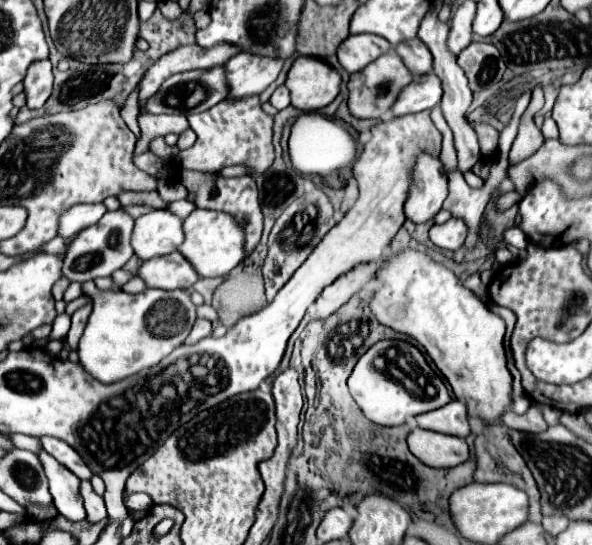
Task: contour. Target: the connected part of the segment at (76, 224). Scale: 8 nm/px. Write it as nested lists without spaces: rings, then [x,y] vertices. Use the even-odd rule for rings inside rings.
[[[92,203],[92,205],[72,205],[72,209],[66,209],[60,215],[58,221],[58,235],[60,237],[72,237],[84,227],[94,225],[100,221],[100,217],[106,213],[106,207],[102,203]]]

